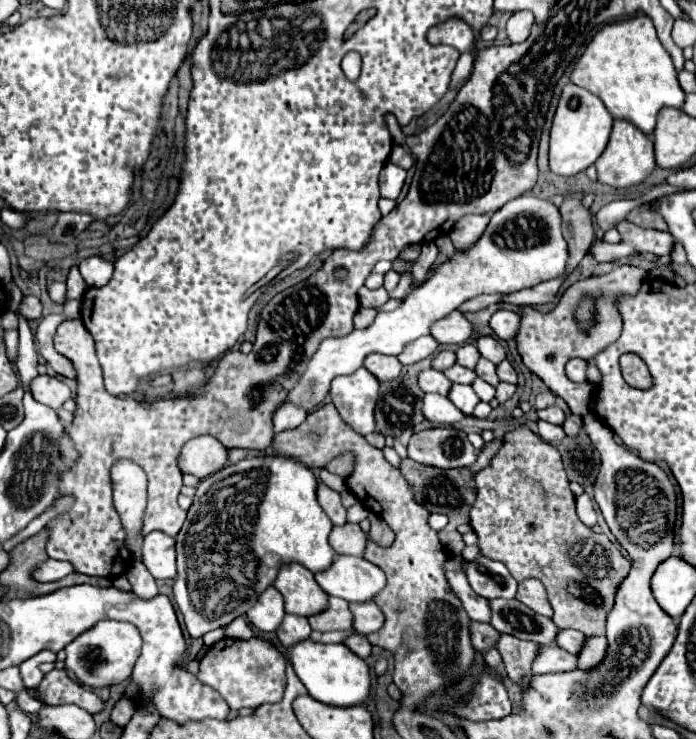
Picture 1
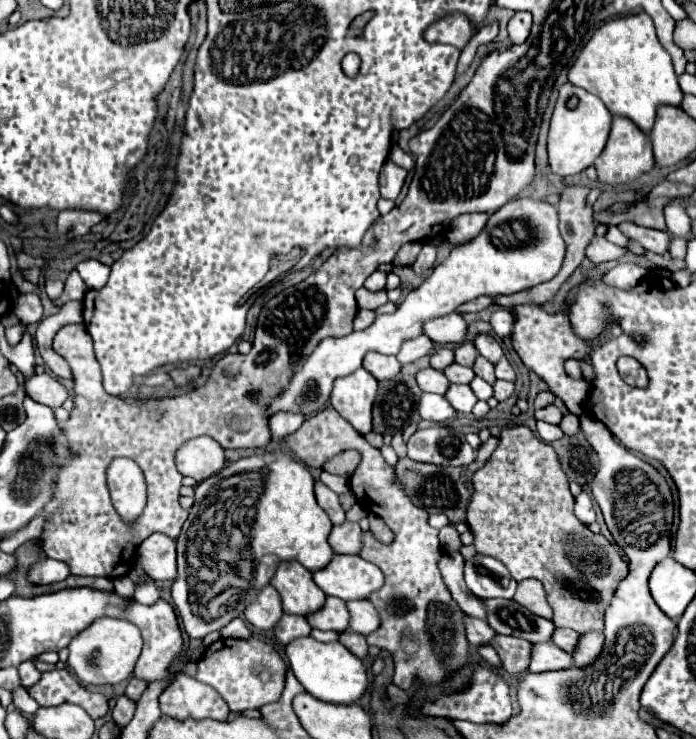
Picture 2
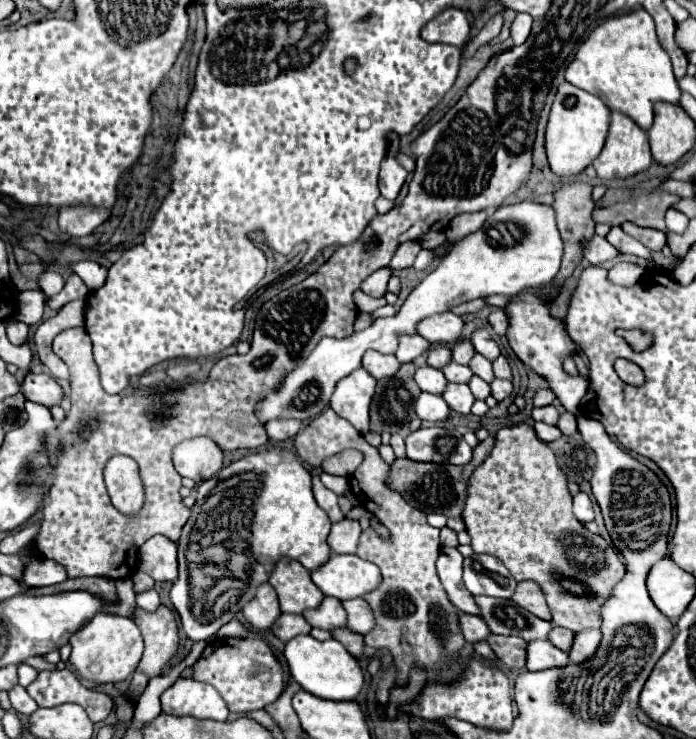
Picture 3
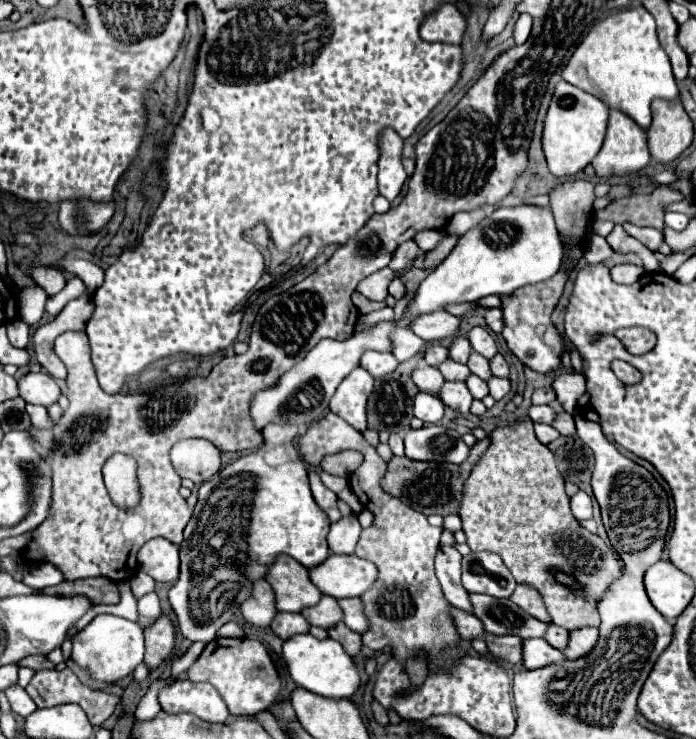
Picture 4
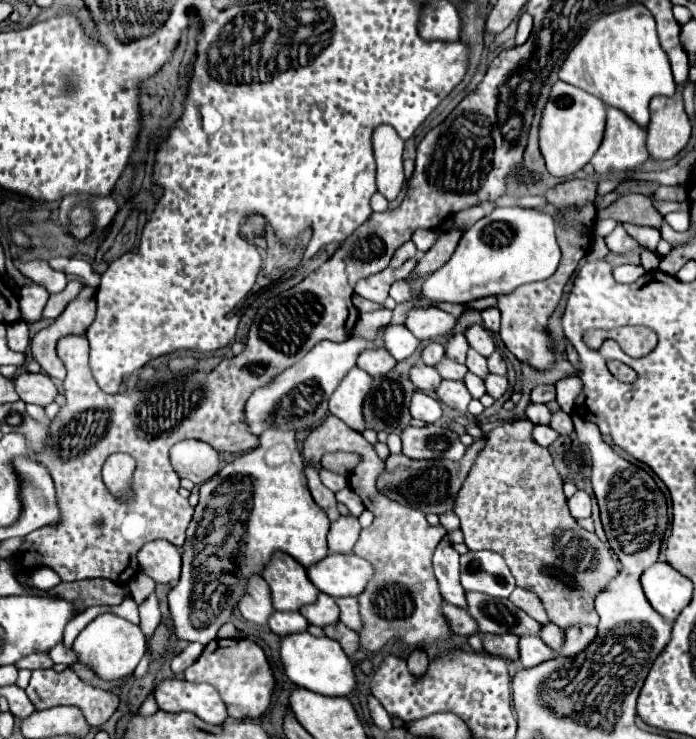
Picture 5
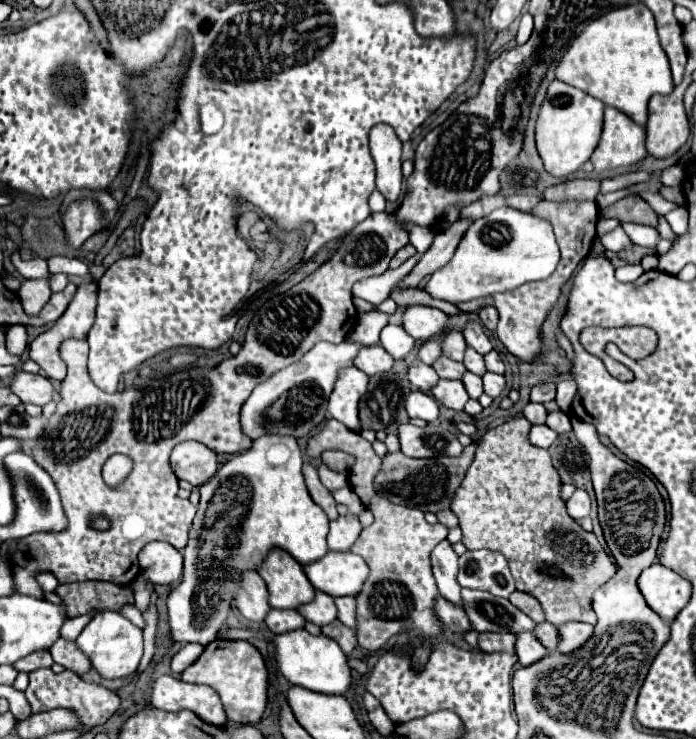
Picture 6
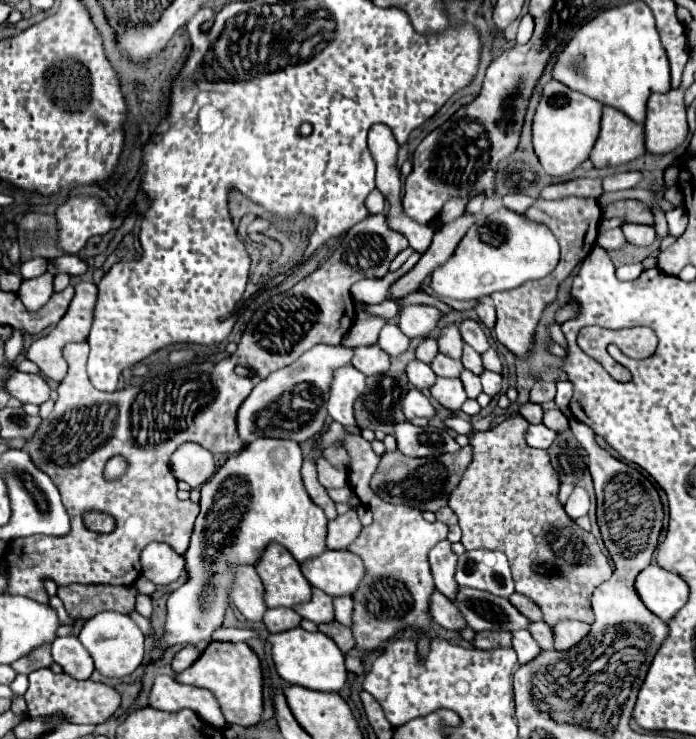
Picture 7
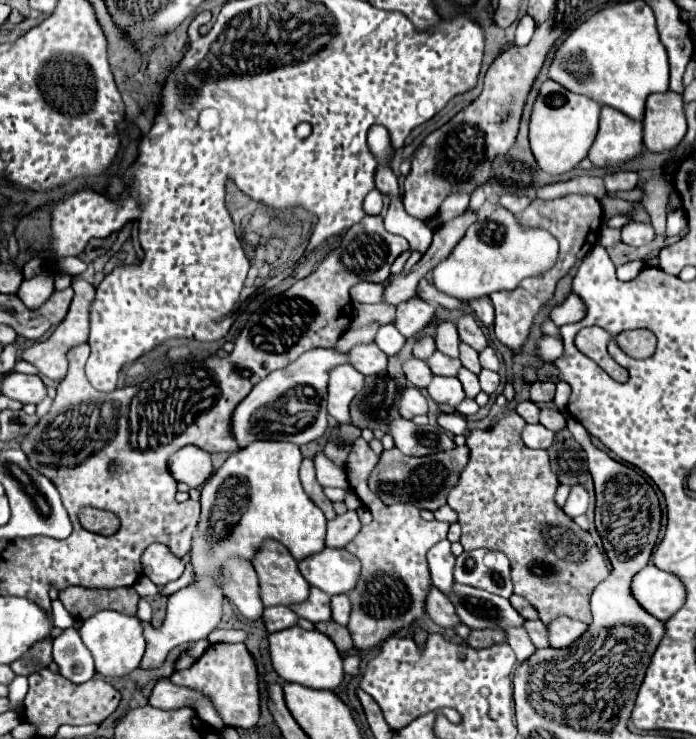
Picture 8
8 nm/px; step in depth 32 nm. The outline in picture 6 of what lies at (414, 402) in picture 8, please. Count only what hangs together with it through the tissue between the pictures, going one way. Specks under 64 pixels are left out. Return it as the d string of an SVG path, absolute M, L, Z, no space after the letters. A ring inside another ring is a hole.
M412 390L406 398L406 412L410 418L422 418L426 422L432 422L438 418L438 404L432 400L432 396Z

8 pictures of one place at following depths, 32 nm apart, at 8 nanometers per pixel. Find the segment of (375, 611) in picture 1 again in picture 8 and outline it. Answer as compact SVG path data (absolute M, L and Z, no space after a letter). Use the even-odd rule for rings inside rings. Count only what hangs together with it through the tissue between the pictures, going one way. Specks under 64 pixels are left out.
M338 594L338 596L330 598L330 606L332 606L332 620L346 626L348 624L348 612L350 612L350 600L344 594Z

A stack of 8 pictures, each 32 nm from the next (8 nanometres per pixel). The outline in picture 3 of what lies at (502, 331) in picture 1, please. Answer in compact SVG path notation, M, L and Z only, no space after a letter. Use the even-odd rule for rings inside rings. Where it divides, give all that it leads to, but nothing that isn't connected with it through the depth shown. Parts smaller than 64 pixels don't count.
M494 308L490 314L488 314L488 324L492 326L492 330L498 334L498 336L504 336L506 328L508 328L508 318L506 314L502 312L502 308Z

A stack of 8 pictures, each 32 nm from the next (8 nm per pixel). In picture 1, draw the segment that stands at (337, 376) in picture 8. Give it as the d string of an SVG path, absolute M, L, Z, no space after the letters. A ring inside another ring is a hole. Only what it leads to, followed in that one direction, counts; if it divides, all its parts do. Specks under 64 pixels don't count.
M360 368L350 376L338 376L332 380L330 400L358 434L366 436L374 432L374 406L378 400L378 380L366 370Z

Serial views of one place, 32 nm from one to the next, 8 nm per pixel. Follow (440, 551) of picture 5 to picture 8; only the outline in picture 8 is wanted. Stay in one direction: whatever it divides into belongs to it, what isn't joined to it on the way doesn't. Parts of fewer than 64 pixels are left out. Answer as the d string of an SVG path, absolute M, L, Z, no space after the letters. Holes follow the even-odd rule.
M442 540L436 546L432 546L432 550L428 552L428 566L430 566L430 576L432 576L432 584L442 590L444 594L448 594L452 590L452 564L456 562L454 554L450 552L450 542Z

